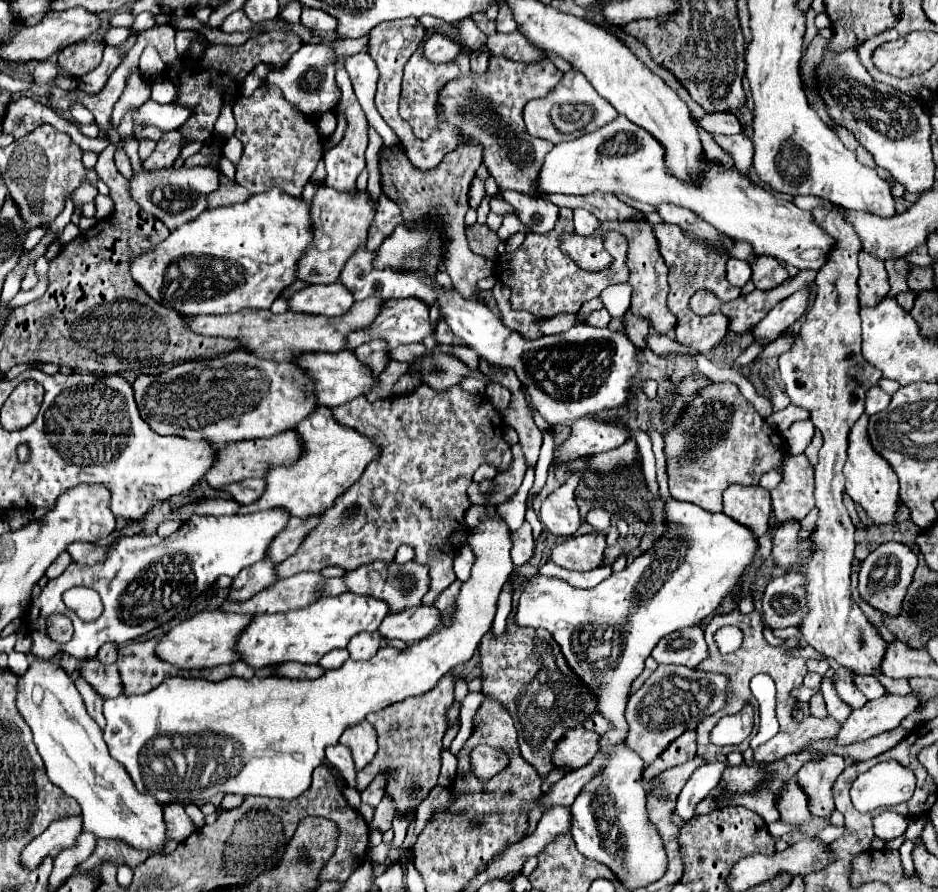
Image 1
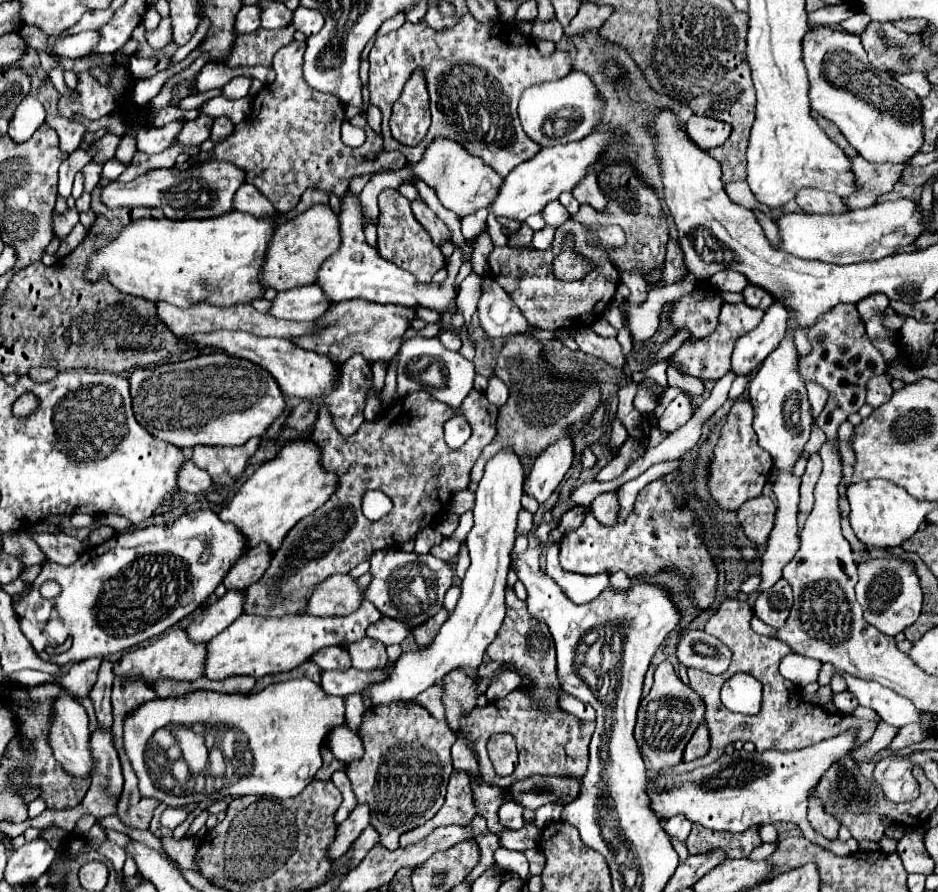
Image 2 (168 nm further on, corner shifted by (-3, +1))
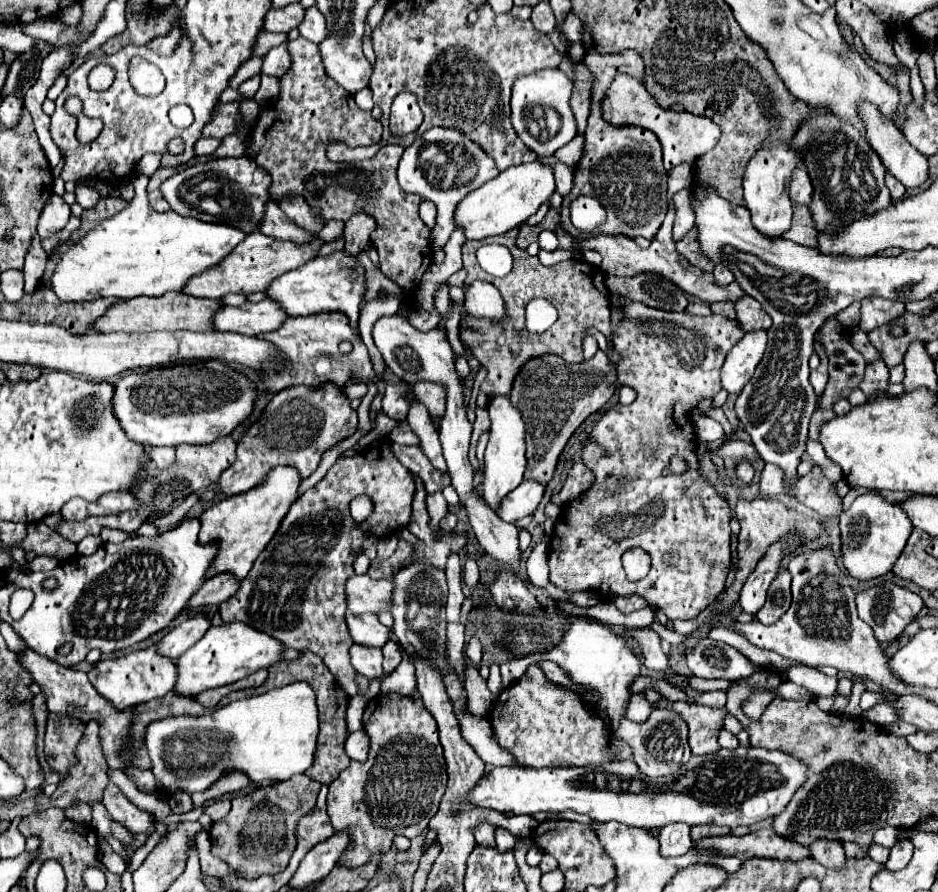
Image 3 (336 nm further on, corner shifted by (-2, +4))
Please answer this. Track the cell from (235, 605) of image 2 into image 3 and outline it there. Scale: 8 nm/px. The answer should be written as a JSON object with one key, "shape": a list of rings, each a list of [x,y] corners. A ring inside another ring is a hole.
{"shape":[[[196,613],[188,619],[184,619],[180,625],[170,629],[162,641],[160,641],[160,653],[168,655],[172,659],[178,659],[190,645],[198,643],[200,637],[210,629],[212,621],[206,613]]]}

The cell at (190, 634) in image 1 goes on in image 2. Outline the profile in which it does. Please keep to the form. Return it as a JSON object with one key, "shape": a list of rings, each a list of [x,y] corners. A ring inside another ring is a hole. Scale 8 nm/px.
{"shape":[[[169,630],[161,634],[157,640],[153,640],[145,648],[129,650],[125,652],[115,664],[113,664],[113,674],[117,678],[131,678],[131,680],[143,680],[153,684],[155,680],[181,680],[181,682],[191,682],[203,676],[203,662],[205,662],[205,644],[193,644],[187,638],[185,630]]]}

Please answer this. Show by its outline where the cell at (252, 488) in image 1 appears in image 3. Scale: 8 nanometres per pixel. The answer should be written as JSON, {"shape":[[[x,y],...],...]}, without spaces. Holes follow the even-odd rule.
{"shape":[[[150,447],[150,459],[160,469],[170,469],[176,461],[176,449],[174,447]]]}

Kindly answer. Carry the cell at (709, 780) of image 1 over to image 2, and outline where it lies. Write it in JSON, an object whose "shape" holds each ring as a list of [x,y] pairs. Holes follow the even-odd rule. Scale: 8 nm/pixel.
{"shape":[[[673,816],[671,820],[667,820],[667,824],[663,824],[663,830],[667,832],[669,838],[685,842],[689,832],[691,832],[691,822],[685,820],[683,816]]]}

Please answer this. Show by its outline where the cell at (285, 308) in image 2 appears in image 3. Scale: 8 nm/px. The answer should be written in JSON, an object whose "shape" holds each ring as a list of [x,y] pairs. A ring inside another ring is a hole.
{"shape":[[[274,299],[260,303],[244,303],[240,307],[222,307],[214,325],[218,331],[236,331],[244,335],[262,335],[276,331],[286,321],[286,311]]]}

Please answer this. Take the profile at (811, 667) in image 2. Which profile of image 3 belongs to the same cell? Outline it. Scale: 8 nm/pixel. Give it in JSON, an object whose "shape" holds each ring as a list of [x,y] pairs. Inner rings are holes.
{"shape":[[[804,663],[792,665],[792,667],[786,669],[786,677],[792,683],[796,683],[796,685],[806,687],[814,697],[818,697],[818,695],[824,695],[824,697],[836,695],[836,683],[838,683],[838,679],[828,677],[822,671],[810,667],[810,665],[804,665]]]}

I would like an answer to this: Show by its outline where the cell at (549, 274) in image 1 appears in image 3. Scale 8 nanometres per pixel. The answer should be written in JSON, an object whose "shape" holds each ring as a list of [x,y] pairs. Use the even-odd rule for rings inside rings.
{"shape":[[[519,227],[504,233],[504,235],[488,237],[482,241],[466,241],[462,245],[462,259],[464,259],[464,269],[468,271],[468,279],[464,285],[468,285],[474,279],[484,279],[496,285],[506,301],[506,311],[510,313],[510,325],[490,325],[488,321],[472,321],[468,317],[466,321],[460,321],[460,337],[462,343],[466,343],[474,357],[488,369],[488,375],[482,383],[482,391],[486,395],[508,395],[510,385],[514,381],[514,373],[518,373],[518,365],[522,361],[528,361],[530,357],[538,357],[542,353],[558,353],[566,361],[578,363],[582,361],[582,339],[584,339],[584,329],[586,327],[596,327],[602,331],[606,337],[610,335],[610,299],[608,299],[608,289],[604,285],[604,273],[582,261],[582,259],[570,259],[552,267],[546,267],[538,261],[538,257],[530,257],[526,251],[522,251],[516,245],[516,238]],[[484,243],[500,243],[506,245],[512,255],[514,255],[514,267],[504,279],[496,279],[488,275],[484,269],[480,269],[476,261],[476,249]],[[534,297],[544,297],[548,299],[556,311],[558,311],[558,321],[544,333],[530,333],[524,325],[526,321],[526,305]]]}

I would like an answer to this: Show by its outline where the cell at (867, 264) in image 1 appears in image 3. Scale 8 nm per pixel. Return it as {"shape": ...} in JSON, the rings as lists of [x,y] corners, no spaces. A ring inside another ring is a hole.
{"shape":[[[866,297],[862,299],[862,319],[858,327],[870,333],[872,329],[890,323],[894,317],[902,313],[904,313],[904,303],[886,301],[882,297]]]}

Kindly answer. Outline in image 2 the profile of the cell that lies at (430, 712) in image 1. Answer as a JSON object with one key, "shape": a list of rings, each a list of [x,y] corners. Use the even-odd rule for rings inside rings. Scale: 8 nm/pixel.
{"shape":[[[415,702],[371,706],[363,714],[365,756],[347,764],[357,804],[371,808],[371,826],[379,832],[379,844],[395,850],[399,836],[431,820],[445,802],[445,790],[453,772],[451,746],[455,734],[445,722],[435,720]]]}

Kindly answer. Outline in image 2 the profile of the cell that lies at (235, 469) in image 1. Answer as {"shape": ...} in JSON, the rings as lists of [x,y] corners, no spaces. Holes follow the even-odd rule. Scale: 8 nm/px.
{"shape":[[[251,438],[247,440],[247,444],[235,448],[195,446],[191,454],[191,462],[197,468],[207,470],[207,474],[217,486],[231,486],[245,472],[247,460],[249,456],[255,454],[257,446],[259,446],[259,438]]]}

